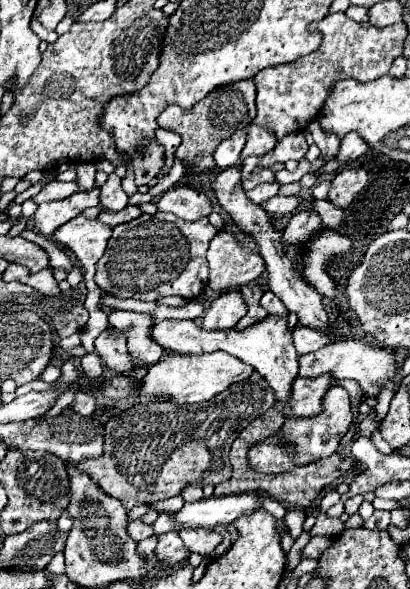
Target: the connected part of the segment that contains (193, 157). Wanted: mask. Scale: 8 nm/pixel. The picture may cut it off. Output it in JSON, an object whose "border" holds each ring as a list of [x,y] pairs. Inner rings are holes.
{"border":[[[248,79],[248,81],[238,81],[238,83],[222,85],[220,89],[214,89],[208,97],[204,97],[204,101],[196,103],[192,107],[192,111],[188,111],[188,113],[178,111],[176,105],[170,105],[160,115],[160,127],[178,131],[182,137],[182,143],[176,149],[174,157],[184,163],[186,173],[190,177],[212,175],[212,165],[214,165],[212,155],[214,155],[216,147],[220,145],[220,141],[230,137],[230,133],[240,129],[240,125],[248,125],[250,119],[254,119],[254,115],[256,115],[254,97],[256,97],[256,87],[254,87],[254,81]]]}

